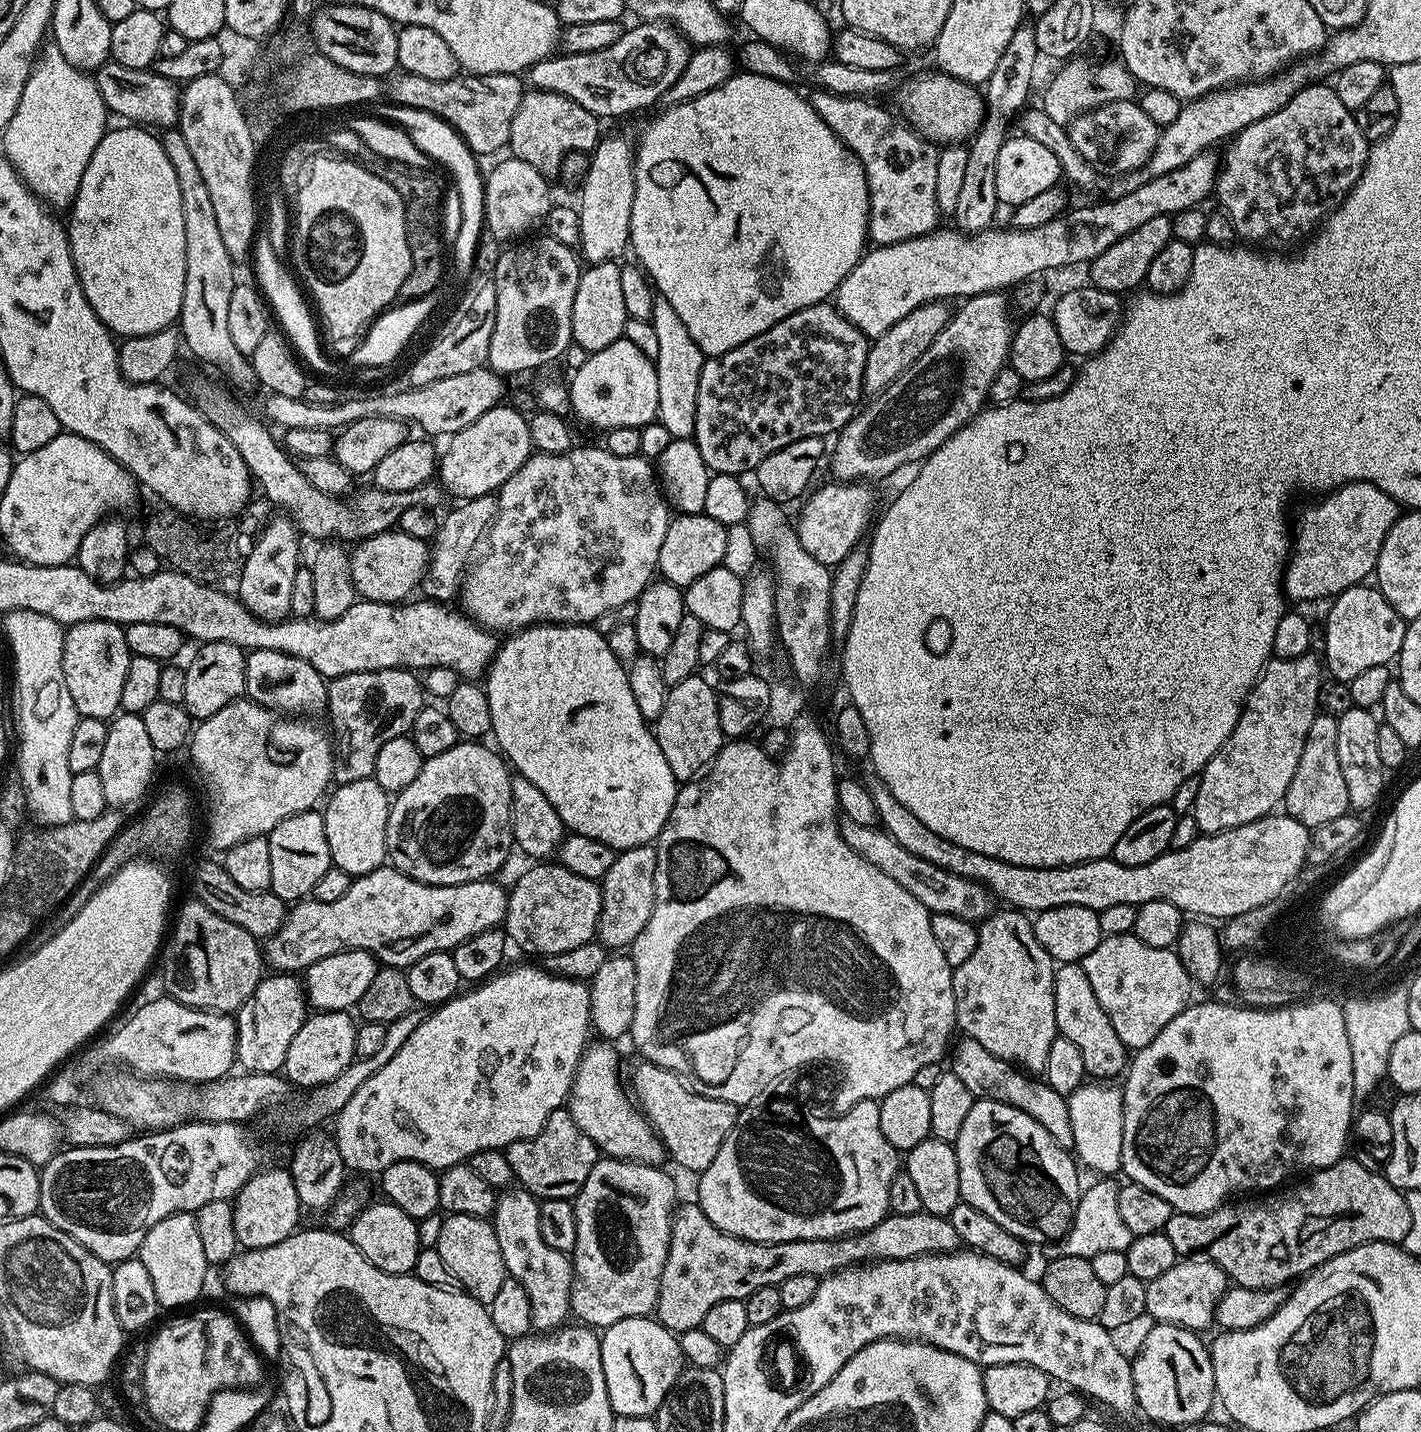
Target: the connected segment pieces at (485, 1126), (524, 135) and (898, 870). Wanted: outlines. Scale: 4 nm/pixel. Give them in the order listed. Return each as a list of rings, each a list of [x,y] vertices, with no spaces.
[[[520,964],[517,968],[505,967],[488,977],[487,980],[477,983],[467,992],[461,991],[459,994],[439,1005],[435,1010],[429,1011],[424,1020],[406,1038],[402,1050],[390,1058],[376,1074],[371,1074],[366,1082],[355,1091],[354,1096],[346,1102],[346,1106],[341,1108],[340,1112],[334,1117],[336,1123],[336,1132],[334,1139],[338,1154],[341,1155],[345,1169],[352,1172],[373,1172],[379,1174],[386,1170],[386,1166],[394,1166],[394,1162],[418,1162],[425,1164],[427,1168],[433,1170],[443,1170],[471,1161],[474,1154],[482,1150],[501,1150],[508,1147],[509,1144],[534,1138],[546,1126],[546,1118],[554,1114],[554,1110],[565,1107],[566,1101],[572,1094],[572,1083],[576,1077],[576,1071],[580,1065],[580,1059],[584,1057],[587,1050],[590,1037],[593,1035],[592,1019],[590,1018],[590,994],[588,993],[588,984],[582,980],[571,980],[565,976],[554,976],[547,968],[532,964]]]
[[[525,91],[522,102],[518,106],[518,114],[514,114],[514,122],[510,130],[508,144],[512,148],[511,155],[522,162],[528,162],[547,178],[553,178],[560,172],[572,153],[591,153],[600,143],[602,131],[601,121],[590,110],[578,106],[570,98],[557,92]]]
[[[844,818],[839,821],[838,827],[846,846],[850,846],[854,854],[866,858],[870,866],[878,866],[878,870],[882,870],[886,878],[894,878],[894,882],[898,882],[902,890],[910,890],[910,894],[914,894],[914,898],[918,898],[918,902],[922,902],[922,906],[926,906],[929,912],[954,914],[963,916],[966,920],[979,922],[993,911],[994,900],[987,888],[974,880],[962,878],[950,870],[942,870],[934,866],[934,862],[926,862],[926,858],[918,858],[918,854],[910,854],[906,846],[894,842],[890,833],[876,824],[859,824]]]

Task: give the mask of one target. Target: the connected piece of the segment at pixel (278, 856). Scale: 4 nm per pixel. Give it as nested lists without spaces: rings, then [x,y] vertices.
[[[313,810],[302,814],[290,814],[290,818],[282,818],[274,830],[267,834],[268,845],[270,846],[270,889],[278,898],[285,902],[299,902],[311,897],[314,886],[318,886],[318,881],[322,879],[322,874],[326,874],[328,868],[333,867],[332,855],[330,854],[330,842],[326,842],[326,822],[323,811]]]

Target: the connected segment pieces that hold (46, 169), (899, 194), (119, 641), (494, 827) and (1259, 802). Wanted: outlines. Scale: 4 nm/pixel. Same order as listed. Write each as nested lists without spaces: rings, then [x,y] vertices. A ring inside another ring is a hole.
[[[55,46],[35,61],[22,102],[14,110],[14,118],[2,130],[4,136],[3,159],[14,166],[34,195],[53,209],[67,209],[78,194],[82,174],[90,154],[98,150],[104,133],[109,127],[110,113],[98,94],[95,79],[80,68],[70,66]]]
[[[816,90],[811,93],[810,99],[814,110],[822,118],[822,122],[826,122],[826,126],[830,126],[830,130],[834,130],[836,137],[851,150],[860,161],[862,170],[866,176],[868,183],[868,240],[873,245],[879,246],[881,244],[897,244],[898,242],[906,242],[910,238],[918,238],[925,236],[931,232],[937,231],[938,225],[936,224],[942,219],[942,213],[938,206],[938,198],[936,197],[936,171],[938,170],[938,148],[932,141],[924,139],[919,132],[912,129],[911,124],[905,122],[899,115],[887,112],[884,108],[879,108],[879,103],[873,102],[868,98],[857,98],[855,96],[835,96],[833,92],[825,92],[823,90]]]
[[[105,620],[67,625],[60,646],[60,675],[80,716],[108,722],[121,711],[122,686],[126,682],[131,657],[121,625]]]
[[[457,742],[450,750],[444,751],[437,756],[425,759],[422,770],[418,770],[418,778],[406,786],[406,790],[395,793],[388,810],[388,821],[386,822],[386,853],[391,867],[397,868],[402,874],[414,878],[423,884],[465,884],[475,880],[486,880],[495,877],[496,871],[508,860],[508,855],[514,852],[514,841],[512,838],[512,799],[510,798],[510,782],[513,773],[506,763],[505,757],[495,747],[487,748],[484,742]]]
[[[1309,654],[1285,660],[1273,659],[1270,670],[1260,673],[1260,679],[1244,701],[1240,721],[1234,726],[1230,738],[1226,738],[1218,754],[1210,758],[1199,775],[1198,798],[1194,798],[1190,814],[1198,822],[1201,833],[1225,832],[1246,826],[1269,815],[1275,809],[1272,807],[1275,804],[1277,807],[1283,801],[1290,786],[1290,778],[1294,778],[1294,770],[1298,770],[1298,758],[1302,758],[1302,746],[1306,742],[1306,734],[1310,734],[1310,722],[1314,722],[1318,715],[1319,708],[1316,707],[1320,704],[1320,668],[1322,672],[1321,661]]]

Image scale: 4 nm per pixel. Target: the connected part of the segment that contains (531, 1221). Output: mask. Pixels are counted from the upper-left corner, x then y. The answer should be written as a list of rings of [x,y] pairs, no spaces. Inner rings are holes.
[[[509,1186],[497,1195],[496,1209],[491,1214],[492,1229],[494,1234],[498,1234],[498,1246],[502,1250],[502,1262],[506,1262],[506,1270],[511,1279],[517,1280],[526,1290],[527,1297],[530,1298],[530,1310],[532,1311],[532,1326],[537,1333],[547,1334],[555,1329],[565,1327],[572,1311],[570,1302],[570,1290],[572,1289],[572,1261],[567,1255],[558,1250],[550,1250],[546,1242],[542,1239],[542,1230],[538,1227],[538,1210],[540,1201],[532,1196],[525,1188],[519,1186]]]

